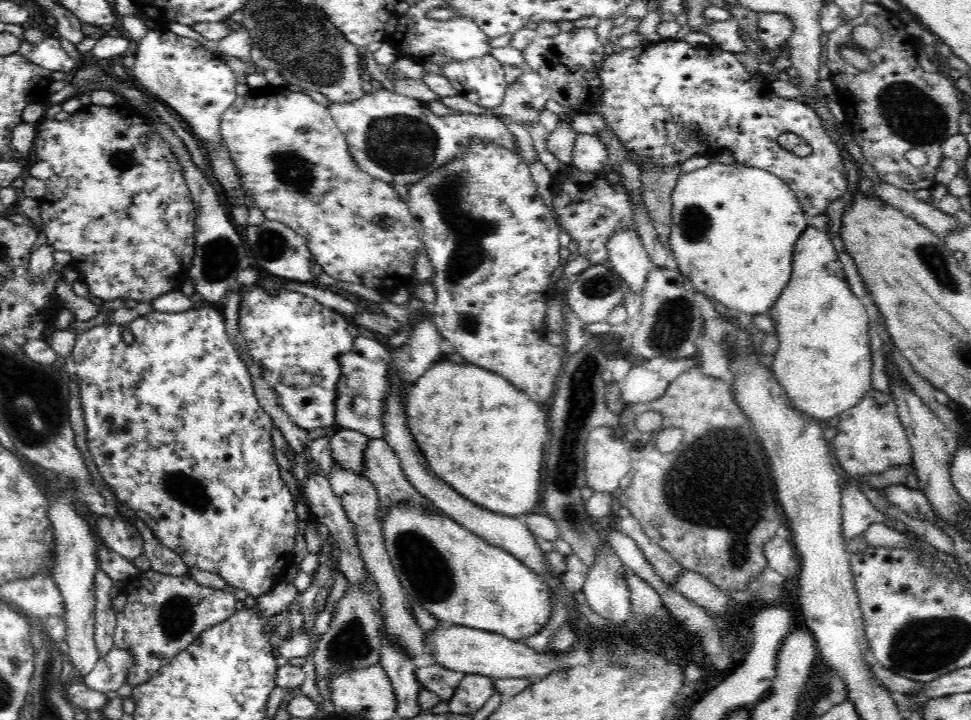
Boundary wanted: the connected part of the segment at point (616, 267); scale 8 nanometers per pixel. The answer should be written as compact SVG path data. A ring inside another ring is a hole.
M626 228L610 234L607 263L621 277L625 287L630 287L636 301L640 302L652 261L636 229Z

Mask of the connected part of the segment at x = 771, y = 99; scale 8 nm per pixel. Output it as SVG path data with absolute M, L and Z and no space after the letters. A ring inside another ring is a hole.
M664 38L662 42L658 42L658 44L644 43L632 49L617 48L617 53L614 53L611 57L604 56L602 70L598 72L598 76L602 81L602 87L604 87L604 94L602 94L600 104L596 104L596 108L590 108L588 112L602 115L607 122L609 130L614 131L616 137L624 143L624 148L628 148L630 151L634 151L636 155L640 155L644 165L660 165L660 167L664 167L664 169L671 169L676 165L681 166L681 164L684 164L686 160L693 156L709 156L719 150L730 149L733 152L736 163L747 167L760 168L782 179L794 191L806 216L816 216L817 214L825 213L828 204L834 202L836 199L846 197L848 177L846 168L844 167L844 161L842 161L843 156L841 155L841 150L838 148L838 145L830 138L830 135L828 135L826 127L822 124L822 119L804 103L802 99L786 99L776 96L768 83L758 81L756 74L752 75L746 70L746 66L736 58L736 53L722 50L721 45L713 43L712 47L694 47L690 46L684 39L680 41L678 39ZM785 133L792 133L802 137L811 146L811 153L808 156L800 157L786 150L778 142L778 138Z

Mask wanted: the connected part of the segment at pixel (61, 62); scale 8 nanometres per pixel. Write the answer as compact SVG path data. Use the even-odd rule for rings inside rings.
M57 35L43 39L37 44L29 43L24 40L19 46L19 53L31 60L34 64L52 72L65 72L68 75L73 73L79 67L78 62L72 59L60 47L60 41Z

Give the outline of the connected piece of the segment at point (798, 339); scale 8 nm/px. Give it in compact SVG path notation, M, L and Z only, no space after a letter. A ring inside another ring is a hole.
M808 226L798 238L792 261L791 279L769 310L775 322L775 336L780 341L774 356L775 379L782 385L791 404L814 419L835 420L842 412L853 408L872 386L872 352L864 303L854 295L846 281L842 263L838 260L832 239L826 232Z

